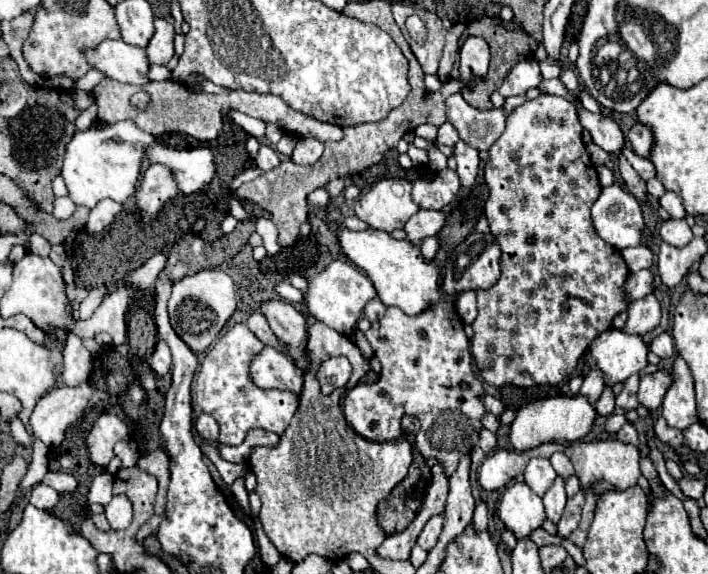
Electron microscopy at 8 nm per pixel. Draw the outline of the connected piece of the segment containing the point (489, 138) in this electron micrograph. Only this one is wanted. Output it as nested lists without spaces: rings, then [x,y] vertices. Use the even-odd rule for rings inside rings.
[[[458,92],[450,94],[444,104],[448,122],[458,130],[460,138],[476,150],[490,150],[496,138],[500,138],[500,134],[504,132],[506,114],[502,108],[484,112],[476,110]]]

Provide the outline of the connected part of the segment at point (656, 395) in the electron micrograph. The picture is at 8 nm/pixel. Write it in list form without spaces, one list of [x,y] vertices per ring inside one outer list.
[[[658,370],[654,374],[646,374],[640,380],[640,390],[638,390],[638,400],[642,406],[648,410],[658,410],[662,406],[664,394],[674,382],[674,374],[666,370]]]

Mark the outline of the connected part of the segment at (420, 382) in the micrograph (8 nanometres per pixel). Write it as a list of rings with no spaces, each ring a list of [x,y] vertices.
[[[444,302],[444,306],[432,306],[432,310],[424,310],[424,314],[418,314],[416,318],[404,314],[400,308],[388,308],[384,318],[380,318],[380,326],[376,330],[370,328],[368,332],[364,332],[364,336],[368,338],[376,358],[382,364],[380,380],[376,384],[358,384],[346,394],[342,402],[346,422],[368,440],[390,442],[404,436],[404,428],[400,422],[404,416],[416,418],[418,430],[412,434],[412,446],[424,458],[438,460],[442,464],[446,478],[450,478],[456,472],[462,456],[470,454],[472,448],[478,444],[482,416],[486,414],[482,400],[486,394],[484,384],[476,378],[472,370],[470,342],[464,334],[456,308]]]

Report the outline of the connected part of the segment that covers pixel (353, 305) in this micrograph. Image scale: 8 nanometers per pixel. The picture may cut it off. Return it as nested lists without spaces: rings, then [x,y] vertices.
[[[344,260],[330,262],[318,276],[310,278],[308,290],[304,292],[304,300],[308,302],[310,314],[316,320],[338,330],[340,334],[348,334],[354,330],[354,326],[360,318],[360,312],[364,310],[366,302],[372,298],[376,298],[376,290],[372,286],[372,282],[368,280],[368,276],[364,276],[356,266],[352,266]]]

